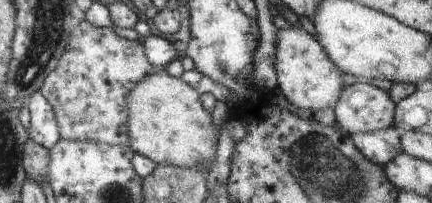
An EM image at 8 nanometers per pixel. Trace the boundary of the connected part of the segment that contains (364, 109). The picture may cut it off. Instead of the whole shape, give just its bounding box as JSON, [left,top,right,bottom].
[334,83,395,135]

